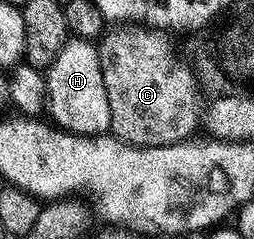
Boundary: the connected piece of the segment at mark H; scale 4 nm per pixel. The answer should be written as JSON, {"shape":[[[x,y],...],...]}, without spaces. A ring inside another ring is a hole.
{"shape":[[[71,37],[58,52],[44,74],[46,80],[46,110],[49,119],[63,131],[82,136],[107,133],[111,124],[107,91],[100,70],[98,49],[89,39]]]}

